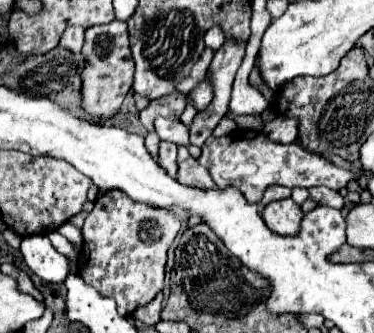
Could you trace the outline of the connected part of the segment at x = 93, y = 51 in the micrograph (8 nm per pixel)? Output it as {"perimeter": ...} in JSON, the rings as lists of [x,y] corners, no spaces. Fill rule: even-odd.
{"perimeter":[[[114,19],[106,25],[94,25],[86,29],[86,41],[82,53],[88,61],[84,67],[84,89],[82,89],[82,107],[84,111],[96,117],[112,117],[134,81],[134,61],[130,55],[130,37],[126,31],[126,23]]]}

